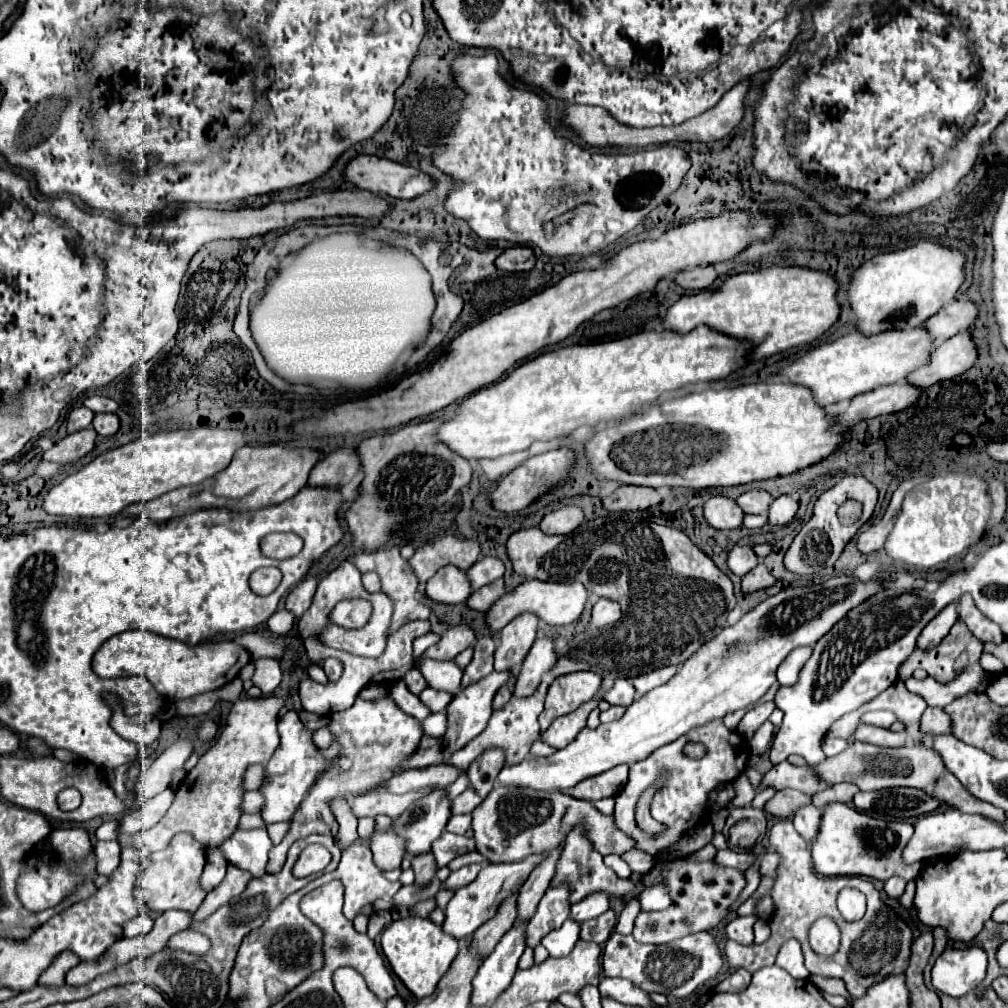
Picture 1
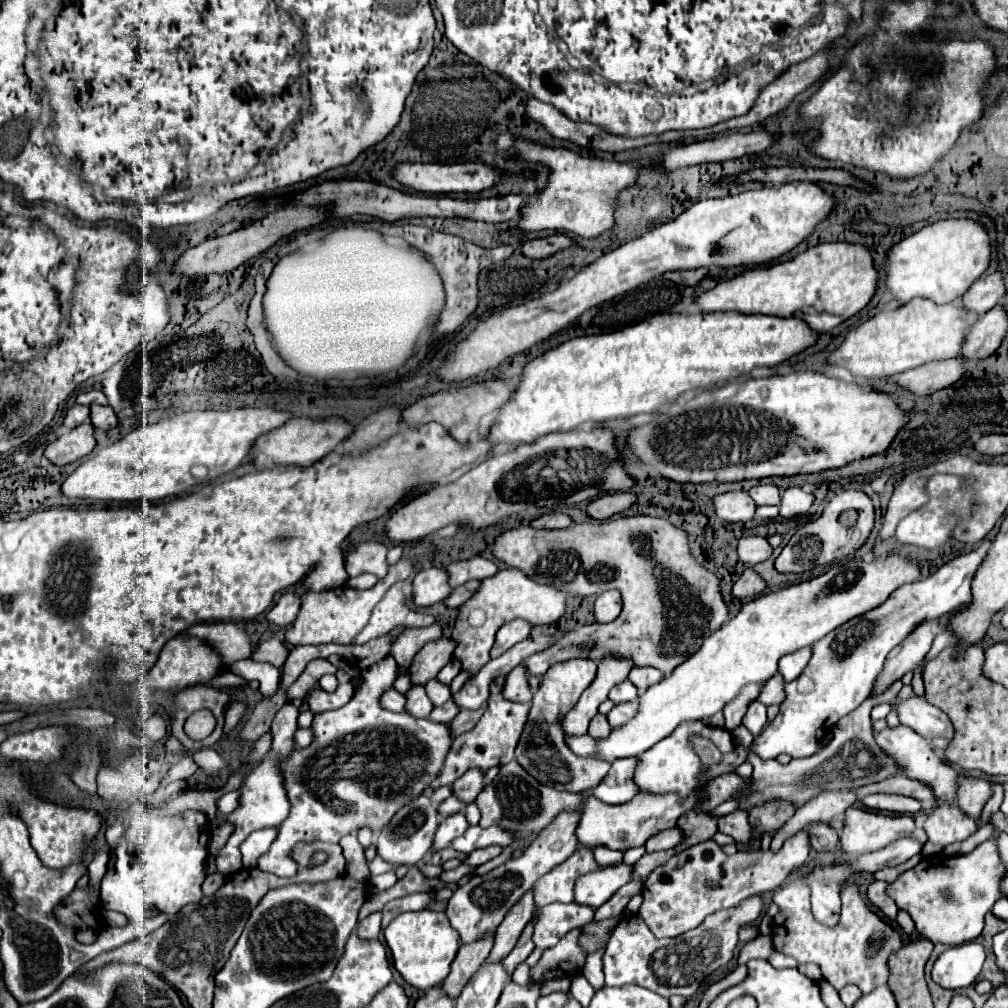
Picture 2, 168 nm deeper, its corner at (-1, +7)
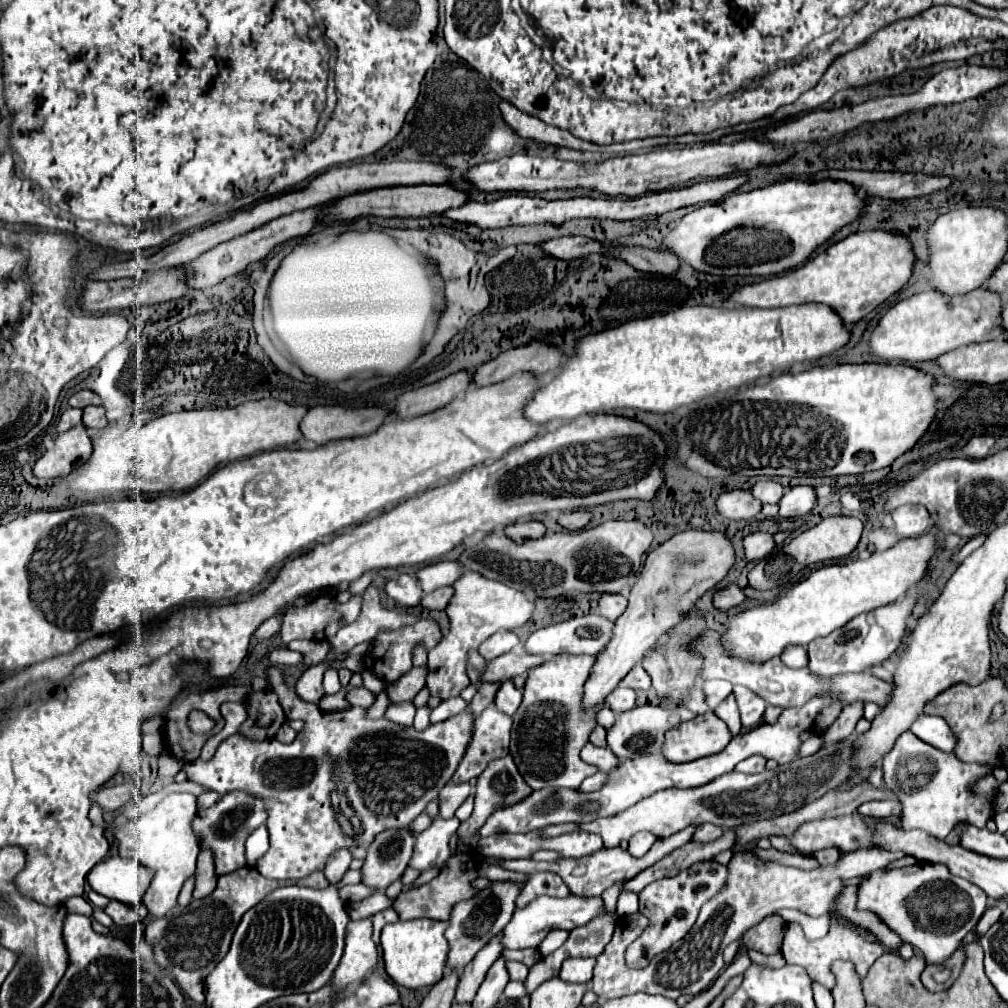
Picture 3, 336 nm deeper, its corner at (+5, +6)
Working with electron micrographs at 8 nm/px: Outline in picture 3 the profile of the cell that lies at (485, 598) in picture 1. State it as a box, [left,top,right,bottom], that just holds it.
[420,587,454,609]

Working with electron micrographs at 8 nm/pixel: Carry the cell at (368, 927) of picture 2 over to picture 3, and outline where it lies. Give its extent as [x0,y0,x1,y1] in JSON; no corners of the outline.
[330,919,378,989]

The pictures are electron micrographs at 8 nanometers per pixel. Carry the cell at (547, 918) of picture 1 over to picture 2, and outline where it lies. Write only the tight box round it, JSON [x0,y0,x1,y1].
[504,920,534,974]

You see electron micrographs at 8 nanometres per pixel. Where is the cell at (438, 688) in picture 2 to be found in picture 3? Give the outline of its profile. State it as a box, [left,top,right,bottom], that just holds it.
[412,705,430,729]

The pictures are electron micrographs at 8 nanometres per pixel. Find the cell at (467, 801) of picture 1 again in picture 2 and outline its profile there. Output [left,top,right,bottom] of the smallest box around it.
[438,796,464,816]

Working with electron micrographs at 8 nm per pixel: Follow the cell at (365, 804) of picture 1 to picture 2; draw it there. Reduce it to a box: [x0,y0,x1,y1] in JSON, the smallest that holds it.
[436,696,530,786]

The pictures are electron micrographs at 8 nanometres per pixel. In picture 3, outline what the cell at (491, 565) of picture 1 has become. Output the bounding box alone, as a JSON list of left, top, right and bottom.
[416,561,464,593]

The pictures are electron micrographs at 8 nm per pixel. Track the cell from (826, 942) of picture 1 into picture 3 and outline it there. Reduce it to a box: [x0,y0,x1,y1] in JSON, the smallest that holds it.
[592,849,904,999]

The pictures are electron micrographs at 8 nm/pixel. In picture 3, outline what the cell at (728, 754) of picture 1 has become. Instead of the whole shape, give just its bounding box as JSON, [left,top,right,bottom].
[662,711,732,763]

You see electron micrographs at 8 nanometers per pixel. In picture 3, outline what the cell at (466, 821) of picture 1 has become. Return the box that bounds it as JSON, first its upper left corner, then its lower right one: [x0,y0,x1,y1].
[412,817,460,871]

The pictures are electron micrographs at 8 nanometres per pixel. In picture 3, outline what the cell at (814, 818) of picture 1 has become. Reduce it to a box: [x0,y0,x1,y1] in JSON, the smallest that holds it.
[814,847,840,867]

